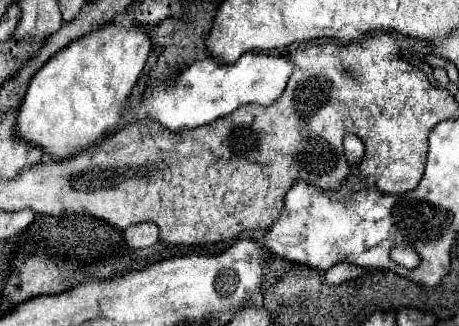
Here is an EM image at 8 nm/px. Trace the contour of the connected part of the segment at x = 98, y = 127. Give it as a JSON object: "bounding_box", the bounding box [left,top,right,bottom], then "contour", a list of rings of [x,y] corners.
{"bounding_box":[16,24,152,158],"contour":[[[106,24],[84,38],[68,44],[64,50],[54,54],[32,78],[26,98],[18,110],[16,118],[16,138],[42,148],[54,158],[74,156],[80,150],[94,146],[104,136],[104,106],[122,106],[122,112],[128,104],[128,96],[146,64],[146,58],[152,50],[150,36],[142,28],[122,28]]]}

